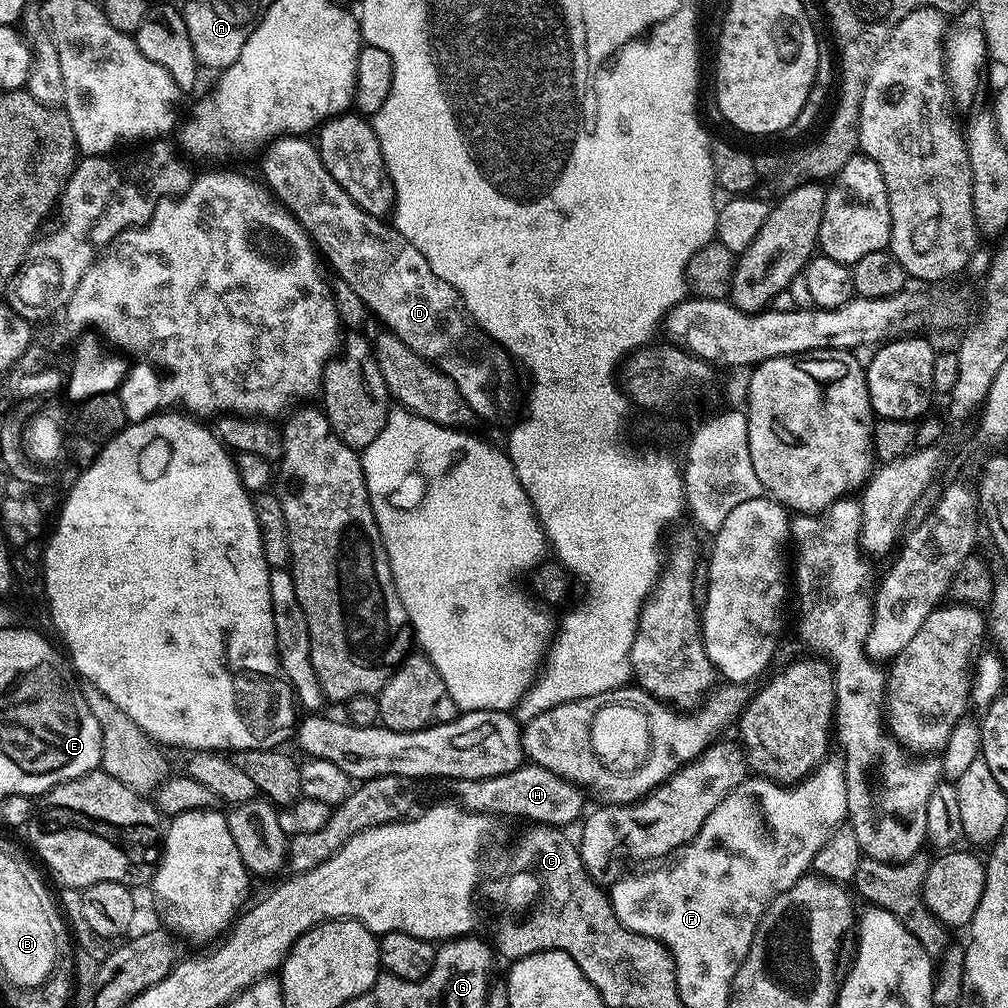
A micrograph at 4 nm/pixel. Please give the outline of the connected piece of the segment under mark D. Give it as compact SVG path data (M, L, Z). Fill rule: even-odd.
M282 136L273 140L263 149L260 160L260 172L263 183L269 192L292 213L292 217L304 227L313 245L318 249L319 255L326 261L327 267L336 271L335 275L366 302L377 321L381 320L387 331L393 332L410 350L414 350L423 360L436 365L441 372L446 373L454 386L466 398L472 407L473 413L484 420L508 420L516 412L516 407L521 407L520 384L516 381L516 368L513 357L499 346L486 342L486 337L479 327L466 315L461 302L460 294L450 286L450 282L442 282L434 270L430 270L430 262L422 258L418 251L407 238L391 223L385 222L379 216L371 216L330 178L330 170L320 157L319 147L312 144L308 138L298 136Z

